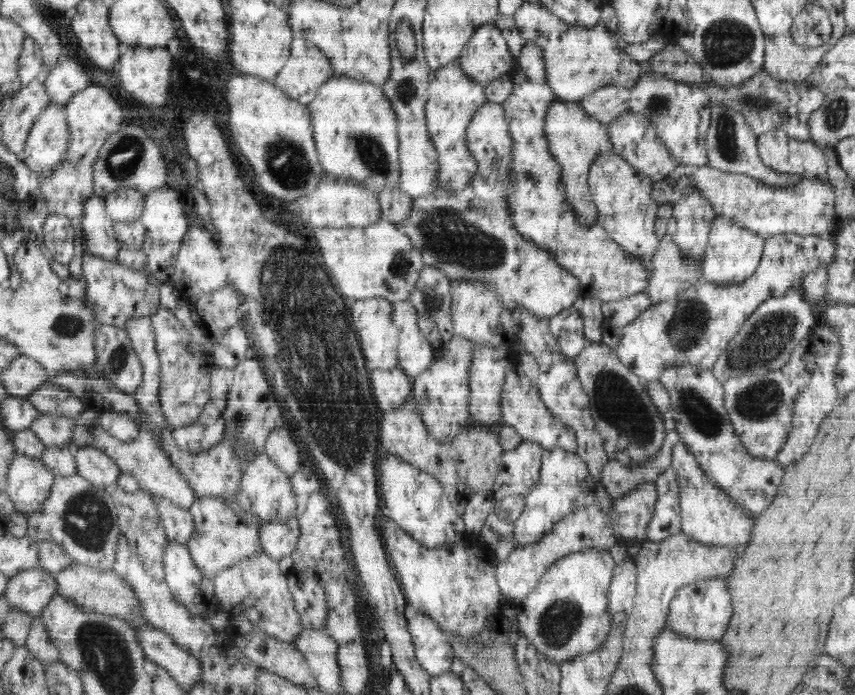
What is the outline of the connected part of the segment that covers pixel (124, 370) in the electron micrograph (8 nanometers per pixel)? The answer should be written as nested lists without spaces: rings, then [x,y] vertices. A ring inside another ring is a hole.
[[[102,325],[96,330],[96,353],[106,380],[123,394],[133,394],[143,384],[141,362],[126,328]]]

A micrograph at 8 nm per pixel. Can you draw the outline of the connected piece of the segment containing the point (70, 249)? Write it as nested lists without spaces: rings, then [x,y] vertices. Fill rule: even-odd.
[[[52,213],[43,224],[45,245],[54,260],[69,264],[75,252],[75,232],[72,222],[62,213]]]

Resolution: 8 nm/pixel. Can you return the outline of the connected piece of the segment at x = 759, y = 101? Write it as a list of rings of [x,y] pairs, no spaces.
[[[765,70],[756,73],[739,87],[732,87],[728,91],[717,88],[714,95],[709,97],[710,105],[721,102],[722,105],[742,114],[746,117],[748,124],[752,127],[754,134],[760,135],[772,129],[780,128],[790,138],[799,141],[810,141],[809,116],[820,109],[824,102],[824,94],[812,88],[806,80],[804,81],[779,81],[772,78]]]

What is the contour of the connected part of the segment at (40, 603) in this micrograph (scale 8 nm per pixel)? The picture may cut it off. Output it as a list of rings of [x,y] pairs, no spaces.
[[[36,566],[9,577],[5,596],[11,608],[27,612],[33,618],[40,616],[57,594],[54,574]]]

